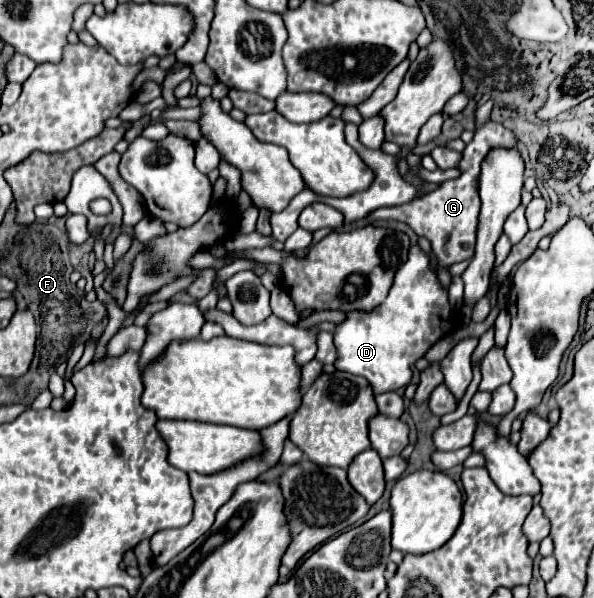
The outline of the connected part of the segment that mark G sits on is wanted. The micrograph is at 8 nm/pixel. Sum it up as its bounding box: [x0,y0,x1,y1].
[335,102,518,278]

